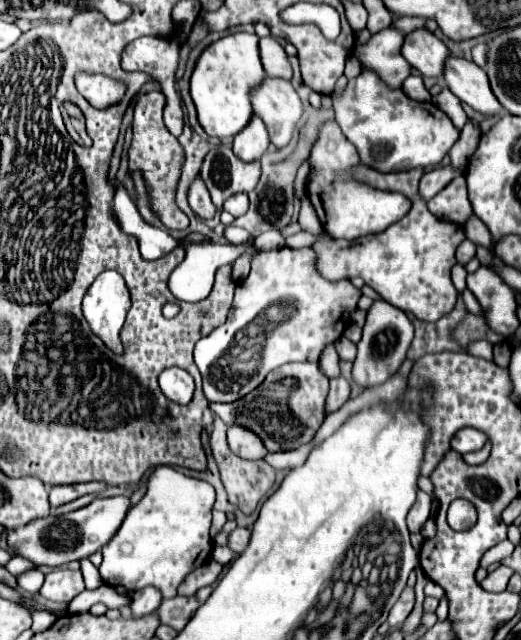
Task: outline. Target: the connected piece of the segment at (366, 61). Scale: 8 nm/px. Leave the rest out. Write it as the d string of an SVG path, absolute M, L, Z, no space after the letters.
M384 28L378 34L372 34L372 38L358 48L360 54L356 54L356 50L354 50L354 56L358 58L358 62L362 64L362 68L374 70L386 86L390 86L390 88L402 88L402 82L410 76L410 68L412 68L404 60L404 56L400 54L402 42L404 42L404 34L402 32L398 32L394 28Z

